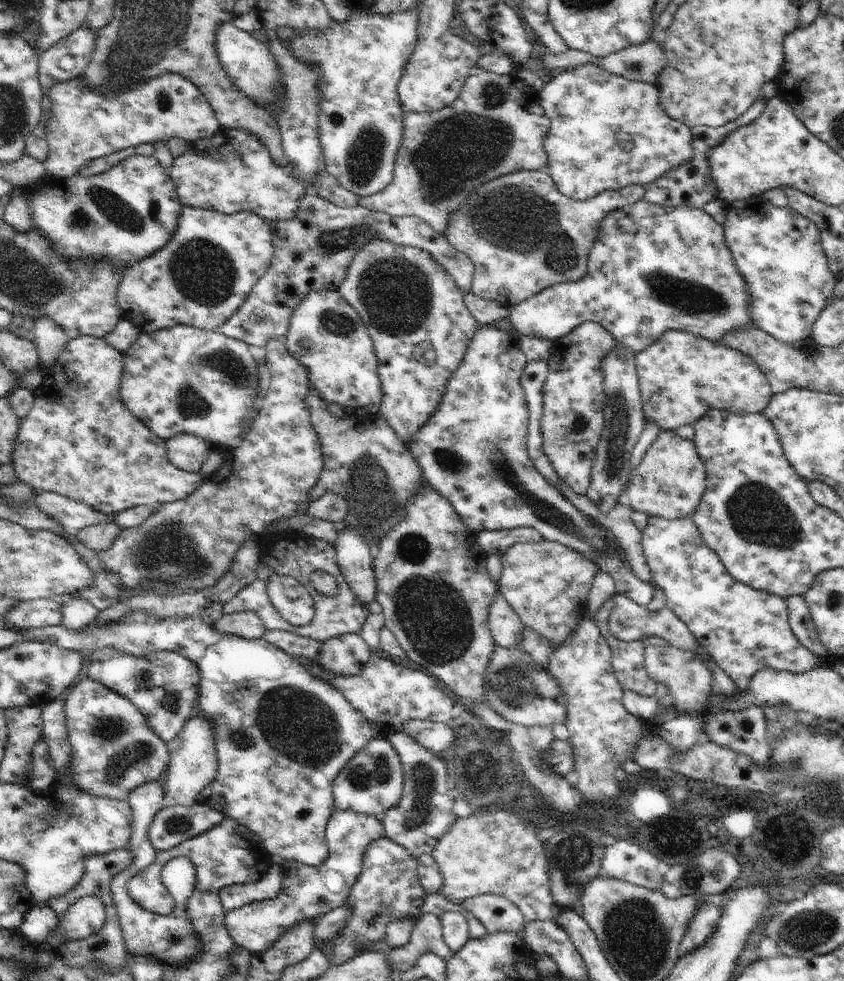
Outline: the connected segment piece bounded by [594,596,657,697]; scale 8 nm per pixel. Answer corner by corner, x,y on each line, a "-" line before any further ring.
613,596
606,600
595,614
595,622
611,650
611,663
623,690
656,696
656,683
645,669
645,646
640,641
623,641
609,631
609,616
614,606

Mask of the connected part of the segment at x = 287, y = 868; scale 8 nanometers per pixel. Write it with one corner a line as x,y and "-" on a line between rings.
336,809
325,830
329,856
320,865
299,862
282,864
283,884
278,896
264,899
224,913
224,922
230,938
241,948
253,954
262,954
271,948
286,932
302,920
319,919
342,906
361,872
364,852
370,842
384,836
382,822
375,816

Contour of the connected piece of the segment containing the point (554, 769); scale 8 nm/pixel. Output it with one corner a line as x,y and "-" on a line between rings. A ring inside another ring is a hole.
554,739
547,751
539,754
538,769
543,769
552,775
569,778
574,765
573,753
568,741

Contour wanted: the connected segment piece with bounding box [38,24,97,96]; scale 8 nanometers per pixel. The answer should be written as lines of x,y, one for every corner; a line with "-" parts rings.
82,24
39,57
38,79
45,96
56,82
74,80
86,70
96,48
96,35
97,32

